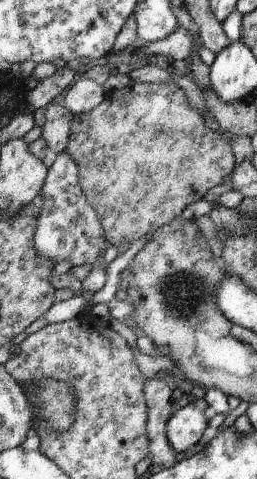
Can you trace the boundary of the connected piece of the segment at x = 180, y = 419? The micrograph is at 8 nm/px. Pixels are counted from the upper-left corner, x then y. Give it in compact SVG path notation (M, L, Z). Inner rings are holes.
M207 401L194 402L175 410L166 424L167 438L176 453L188 453L188 449L200 441L212 413Z

